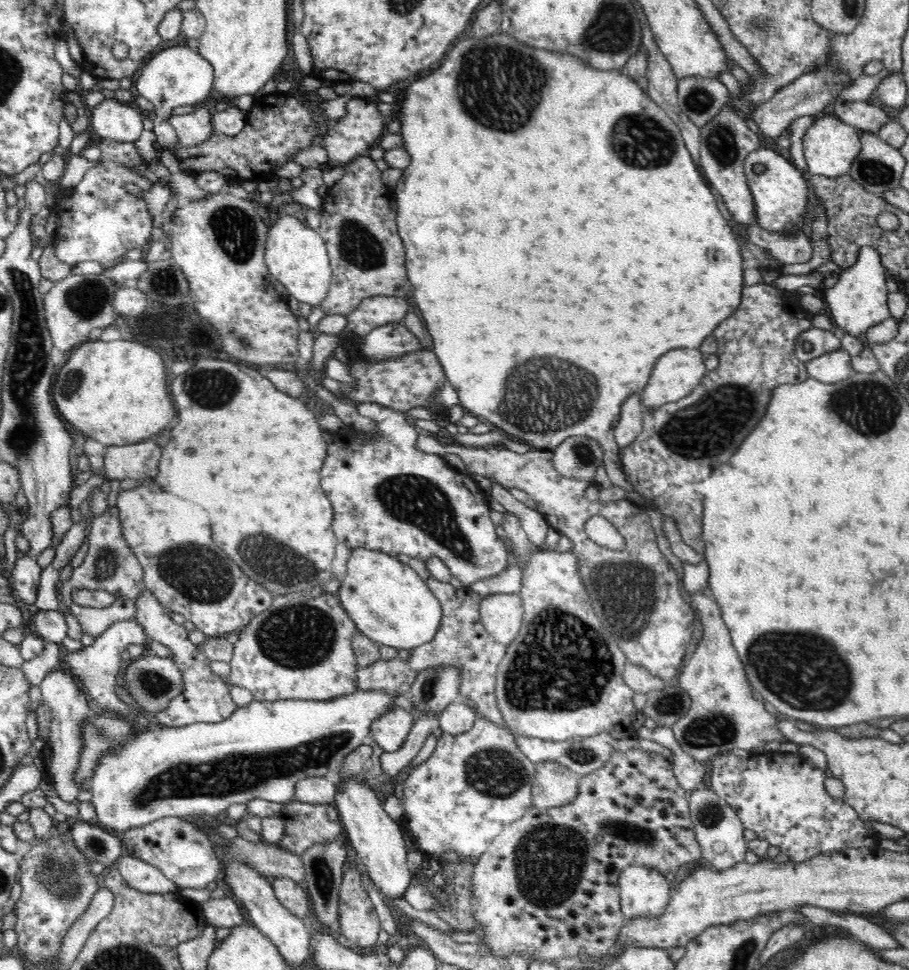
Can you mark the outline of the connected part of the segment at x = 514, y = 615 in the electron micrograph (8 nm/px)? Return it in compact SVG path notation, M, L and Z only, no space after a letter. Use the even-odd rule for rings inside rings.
M490 594L480 600L482 625L499 646L510 646L522 626L520 594Z

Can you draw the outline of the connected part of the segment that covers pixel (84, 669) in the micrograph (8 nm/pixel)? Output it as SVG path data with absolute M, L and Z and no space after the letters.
M120 620L120 622L114 622L110 628L106 628L100 636L95 637L92 645L85 646L76 652L63 651L60 661L65 670L73 676L82 686L84 692L87 693L92 709L112 712L128 720L134 720L142 726L148 726L146 717L144 718L136 708L126 704L118 694L122 690L122 682L120 682L120 674L124 670L122 654L129 649L129 644L142 644L146 647L149 640L146 631L142 629L142 625L136 620Z

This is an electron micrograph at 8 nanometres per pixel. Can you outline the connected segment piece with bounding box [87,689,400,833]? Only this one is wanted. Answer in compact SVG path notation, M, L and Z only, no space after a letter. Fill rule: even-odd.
M354 691L352 694L344 695L329 701L303 701L287 700L276 702L258 702L253 700L244 707L238 707L226 720L217 723L197 722L188 726L164 727L154 731L146 731L139 734L134 740L124 743L117 753L102 755L99 763L95 766L93 775L87 782L92 798L91 803L95 807L98 816L98 826L105 829L114 829L124 833L135 827L146 827L152 822L165 817L177 817L184 821L194 821L199 817L215 819L220 812L227 812L232 804L247 804L254 798L266 799L268 802L278 804L288 803L294 800L295 784L298 780L312 778L312 776L326 776L330 772L339 772L348 752L354 752L358 746L369 742L371 725L376 718L384 714L400 711L396 706L394 695L384 691Z

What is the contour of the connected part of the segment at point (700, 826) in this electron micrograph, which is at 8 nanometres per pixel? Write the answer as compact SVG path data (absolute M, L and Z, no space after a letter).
M706 785L690 792L686 791L686 800L691 809L691 820L700 844L702 859L710 862L716 871L729 870L736 864L745 862L747 842L744 838L744 826L727 802Z

